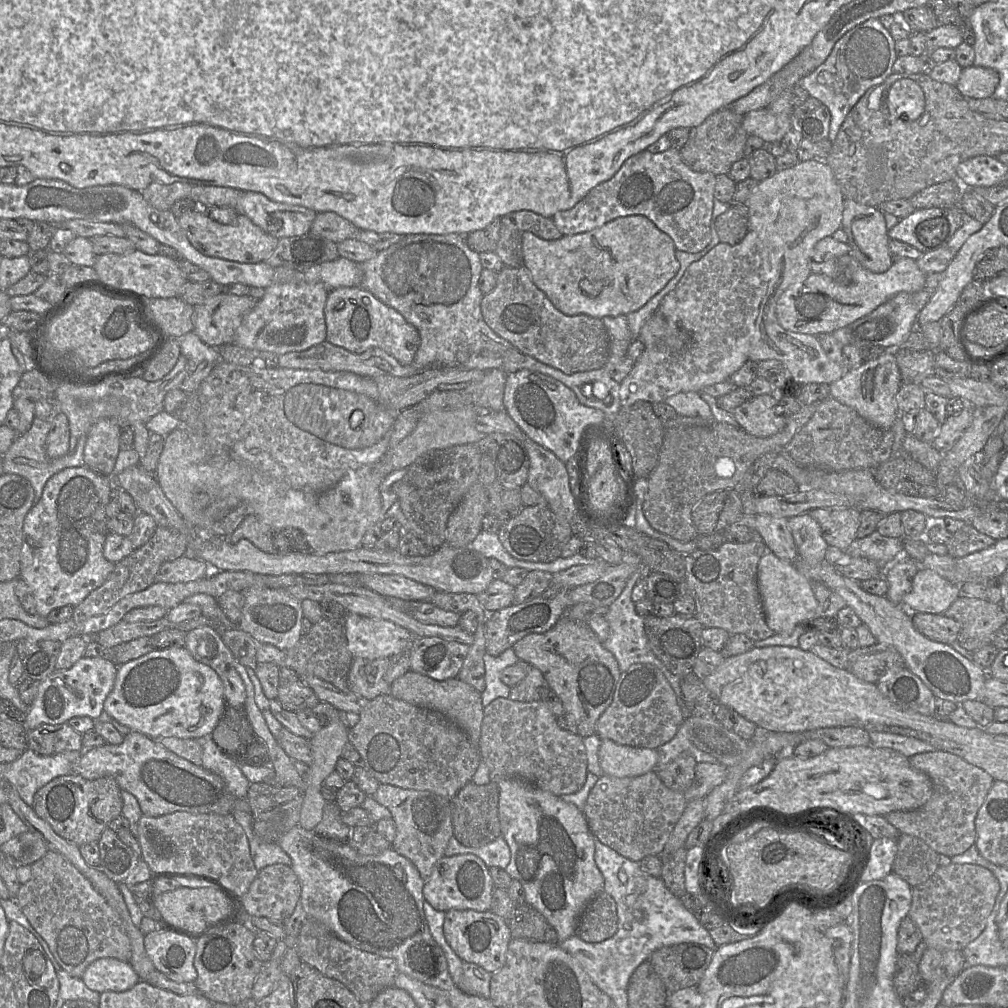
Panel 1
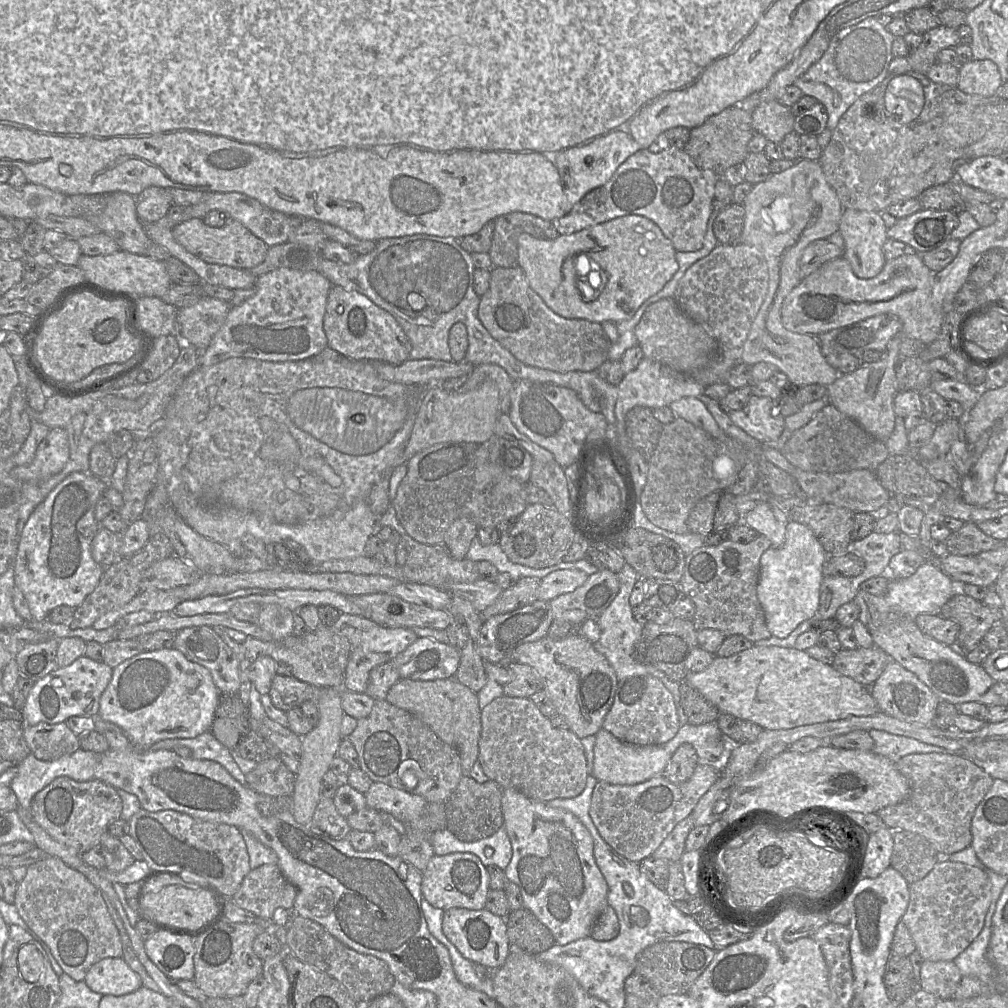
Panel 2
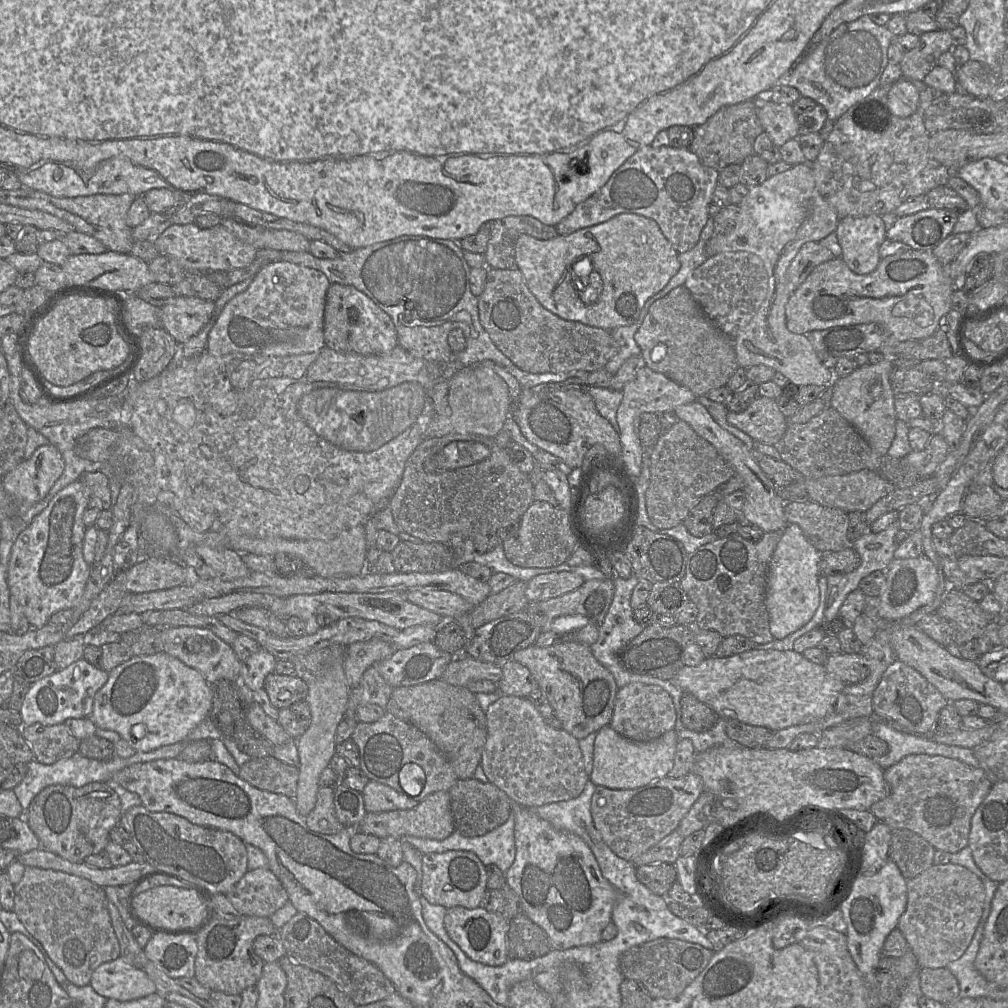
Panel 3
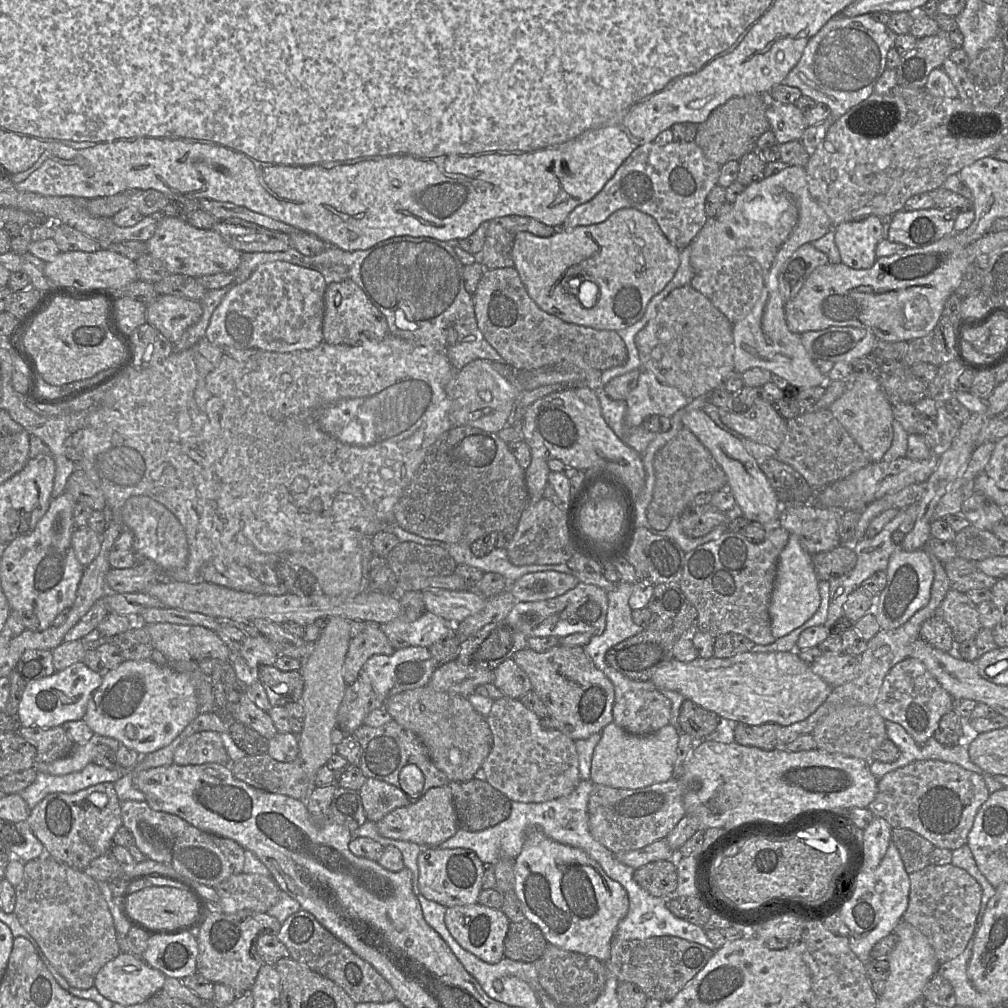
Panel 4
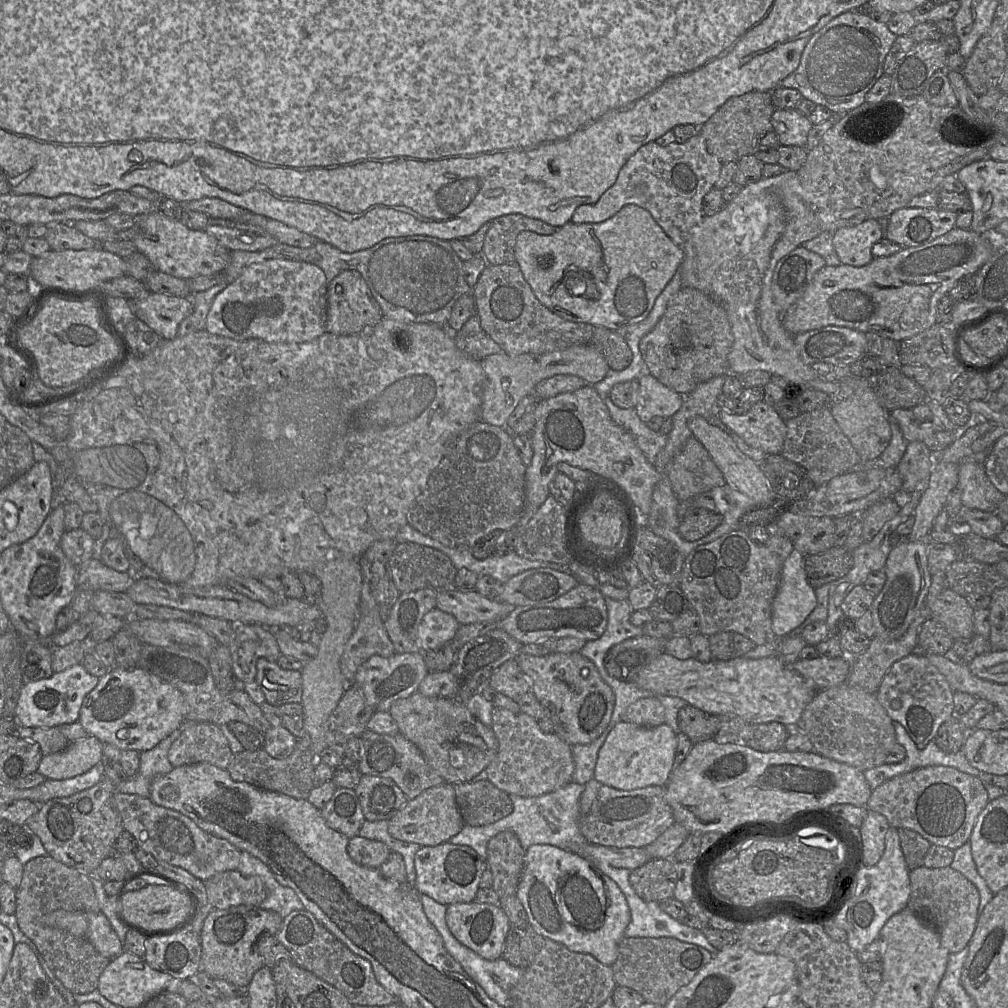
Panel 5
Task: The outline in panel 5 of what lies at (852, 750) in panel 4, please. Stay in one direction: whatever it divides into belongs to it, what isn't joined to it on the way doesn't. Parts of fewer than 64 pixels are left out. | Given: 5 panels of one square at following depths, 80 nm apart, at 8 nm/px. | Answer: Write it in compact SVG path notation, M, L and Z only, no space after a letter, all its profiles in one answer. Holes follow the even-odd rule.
M846 682L818 691L798 720L797 731L808 736L814 752L860 771L885 764L890 749L897 743L893 720L876 695Z

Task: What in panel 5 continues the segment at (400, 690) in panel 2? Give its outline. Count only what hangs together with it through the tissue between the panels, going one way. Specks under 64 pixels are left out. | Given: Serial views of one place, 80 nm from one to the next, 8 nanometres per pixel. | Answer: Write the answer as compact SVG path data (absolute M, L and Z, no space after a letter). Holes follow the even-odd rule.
M415 692L394 701L389 714L398 725L399 733L422 753L428 765L445 783L466 783L489 765L498 750L497 738L491 729L474 717L467 707L450 698L427 697Z

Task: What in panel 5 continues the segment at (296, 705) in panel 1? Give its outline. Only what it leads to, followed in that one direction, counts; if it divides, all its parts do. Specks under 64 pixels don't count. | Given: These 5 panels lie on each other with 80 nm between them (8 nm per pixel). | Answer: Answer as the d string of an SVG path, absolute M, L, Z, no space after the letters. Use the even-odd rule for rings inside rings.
M259 658L256 664L256 679L266 701L276 707L302 701L301 670L285 670L277 662Z

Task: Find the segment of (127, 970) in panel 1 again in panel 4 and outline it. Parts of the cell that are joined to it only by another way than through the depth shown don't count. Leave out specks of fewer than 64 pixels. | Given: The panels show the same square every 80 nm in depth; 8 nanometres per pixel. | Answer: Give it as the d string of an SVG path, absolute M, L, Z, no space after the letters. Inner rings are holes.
M121 952L98 971L94 987L103 997L113 1003L130 1006L146 1002L158 994L163 988L165 979L166 976L162 972L150 967L141 957Z

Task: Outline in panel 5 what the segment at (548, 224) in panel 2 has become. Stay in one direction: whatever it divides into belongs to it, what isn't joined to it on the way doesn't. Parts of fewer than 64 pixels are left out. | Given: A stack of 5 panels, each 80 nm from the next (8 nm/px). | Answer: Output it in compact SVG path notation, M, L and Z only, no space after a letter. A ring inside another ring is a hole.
M508 214L490 222L481 255L488 265L504 265L515 262L514 249L518 234L531 231L540 235L552 235L557 228L541 220L521 214Z

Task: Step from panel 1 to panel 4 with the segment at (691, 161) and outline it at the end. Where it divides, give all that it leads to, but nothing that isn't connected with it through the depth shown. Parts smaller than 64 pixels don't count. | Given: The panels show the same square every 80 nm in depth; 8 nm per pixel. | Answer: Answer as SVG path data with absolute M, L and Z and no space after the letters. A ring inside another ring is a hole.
M744 95L729 99L714 109L708 118L698 124L694 142L711 161L724 165L729 161L739 161L743 155L756 150L756 141L767 130L769 122L766 110L769 105L766 95Z

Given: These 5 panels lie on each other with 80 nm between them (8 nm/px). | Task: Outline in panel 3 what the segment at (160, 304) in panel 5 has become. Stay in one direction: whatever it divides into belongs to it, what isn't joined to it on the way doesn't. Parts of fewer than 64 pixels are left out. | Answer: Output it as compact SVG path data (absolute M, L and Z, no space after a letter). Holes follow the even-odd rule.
M175 296L160 308L161 327L177 343L186 342L210 321L214 310L214 301Z

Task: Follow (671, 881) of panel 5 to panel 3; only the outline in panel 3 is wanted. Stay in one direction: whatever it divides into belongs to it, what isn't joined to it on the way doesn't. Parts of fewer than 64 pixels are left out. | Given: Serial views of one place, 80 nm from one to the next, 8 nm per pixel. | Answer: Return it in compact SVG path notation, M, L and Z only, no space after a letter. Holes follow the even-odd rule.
M659 862L636 868L637 879L654 894L667 896L668 891L677 881L674 864Z

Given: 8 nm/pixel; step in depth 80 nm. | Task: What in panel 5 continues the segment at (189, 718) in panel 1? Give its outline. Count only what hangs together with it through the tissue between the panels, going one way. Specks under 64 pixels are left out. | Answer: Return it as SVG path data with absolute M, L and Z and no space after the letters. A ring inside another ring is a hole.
M110 668L84 698L79 722L88 735L122 750L143 752L155 747L185 721L181 692L158 676L140 668Z

